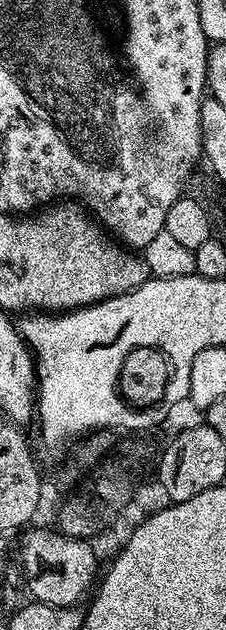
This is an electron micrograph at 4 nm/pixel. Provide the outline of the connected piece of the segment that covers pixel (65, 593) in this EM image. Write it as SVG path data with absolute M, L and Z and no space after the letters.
M28 528L22 534L23 546L19 549L20 555L23 556L23 573L27 576L28 591L34 600L46 605L78 606L82 602L79 600L92 592L97 581L95 572L99 569L99 557L91 546L94 544L82 537L66 537L61 531L50 533L47 529L35 528Z

